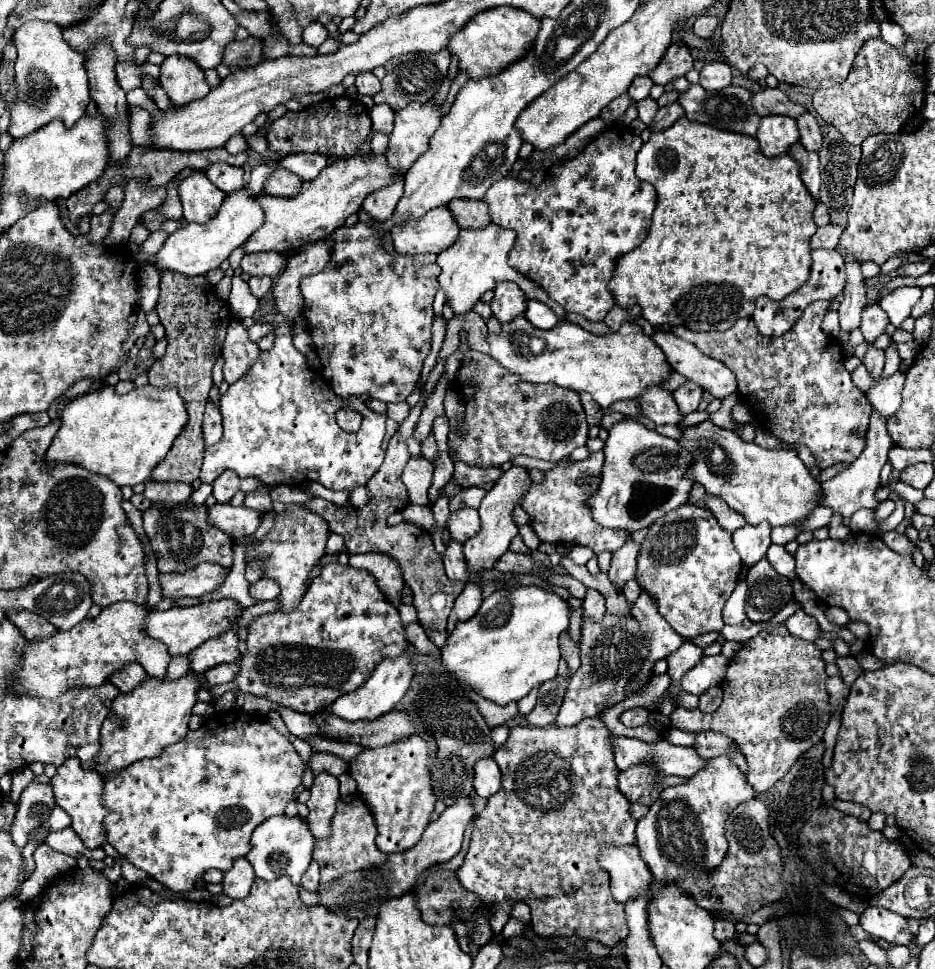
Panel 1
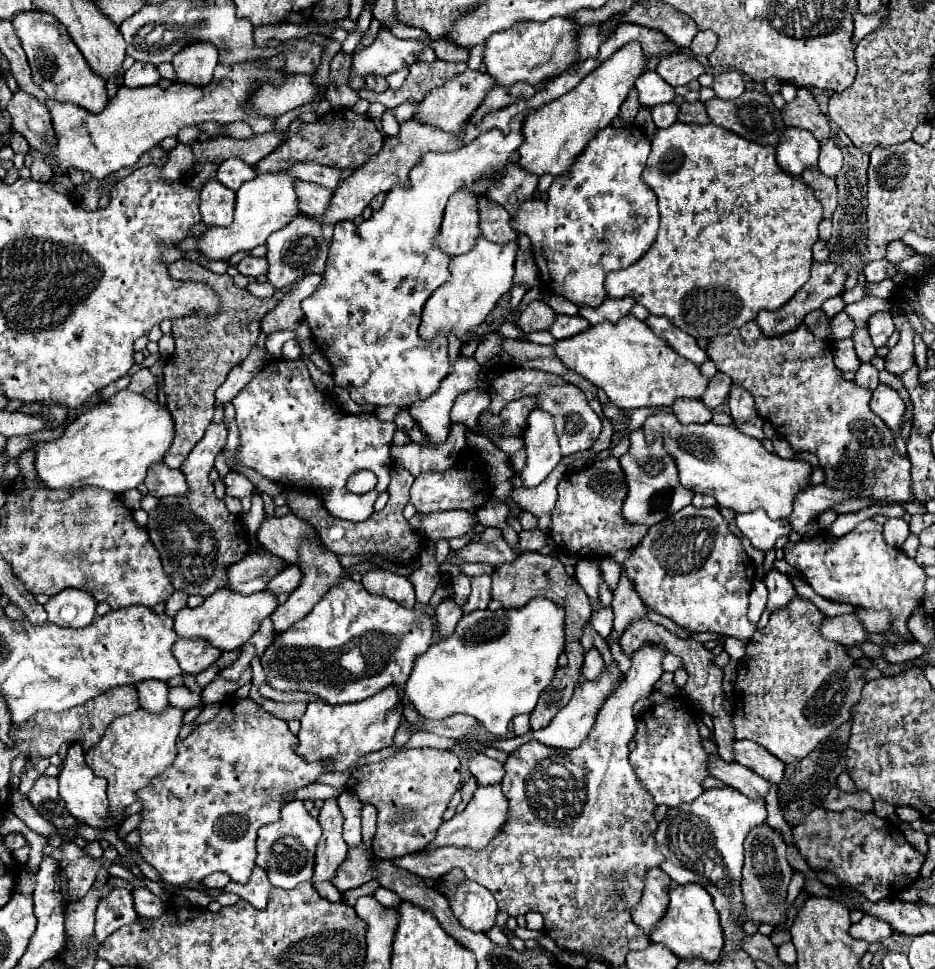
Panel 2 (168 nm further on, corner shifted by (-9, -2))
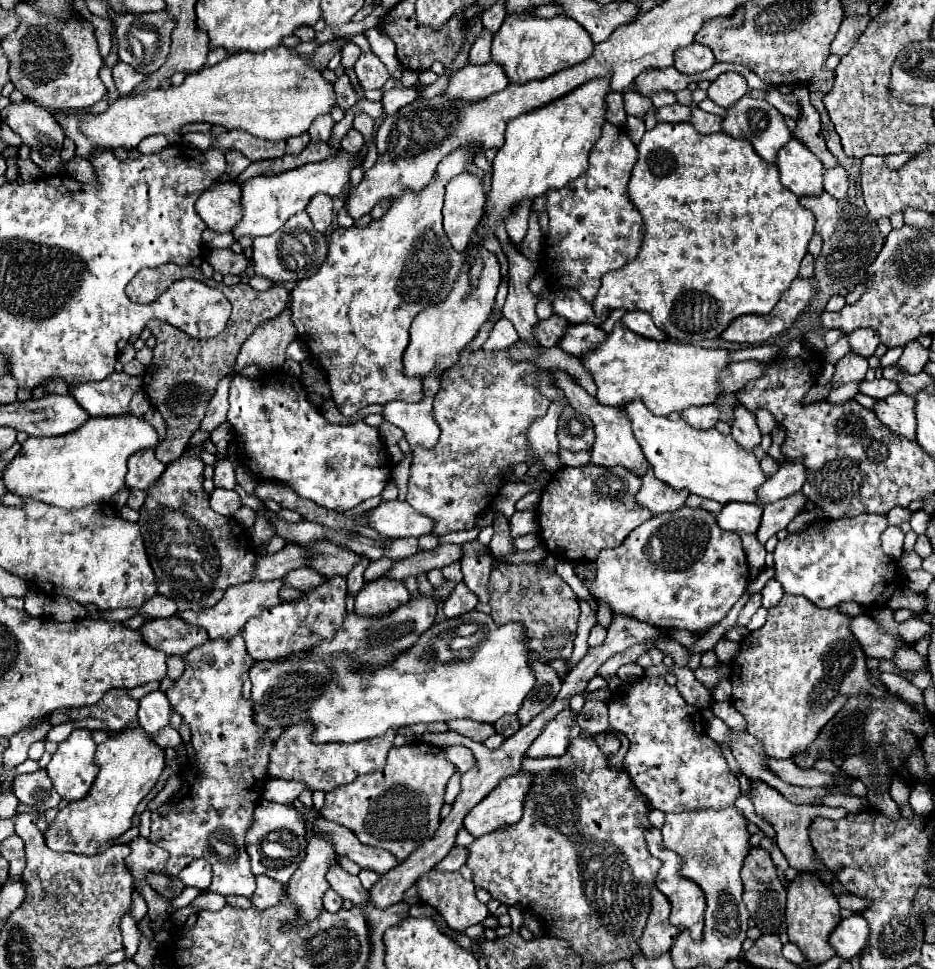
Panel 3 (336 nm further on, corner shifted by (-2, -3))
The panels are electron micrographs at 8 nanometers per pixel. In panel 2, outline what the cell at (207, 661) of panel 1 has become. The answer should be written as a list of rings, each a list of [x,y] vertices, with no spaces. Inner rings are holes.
[[[179,638],[173,644],[173,654],[179,660],[179,666],[185,674],[199,674],[211,664],[215,664],[221,656],[219,648],[213,648],[205,640],[185,640]]]

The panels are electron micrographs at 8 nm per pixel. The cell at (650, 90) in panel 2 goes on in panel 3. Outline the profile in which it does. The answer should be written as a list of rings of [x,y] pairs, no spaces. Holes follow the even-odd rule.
[[[662,91],[662,93],[654,93],[654,95],[650,97],[650,101],[652,101],[652,105],[654,105],[654,107],[674,105],[674,103],[676,103],[676,95],[674,95],[674,93],[670,93],[670,91]]]

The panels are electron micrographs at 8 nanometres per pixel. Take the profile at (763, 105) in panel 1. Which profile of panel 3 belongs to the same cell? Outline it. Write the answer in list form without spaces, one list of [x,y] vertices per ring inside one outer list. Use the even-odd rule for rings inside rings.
[[[798,87],[798,89],[794,89],[794,95],[798,97],[798,101],[802,105],[802,115],[798,119],[798,127],[794,131],[794,137],[798,141],[802,141],[814,155],[818,155],[818,159],[824,163],[826,169],[836,167],[838,161],[826,149],[824,137],[820,133],[820,115],[818,115],[818,111],[812,107],[812,103],[808,99],[808,89],[806,87]]]

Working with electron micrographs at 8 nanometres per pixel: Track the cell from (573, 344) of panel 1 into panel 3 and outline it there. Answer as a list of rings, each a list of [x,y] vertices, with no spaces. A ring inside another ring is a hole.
[[[618,321],[614,331],[606,341],[582,357],[584,367],[592,371],[598,385],[596,399],[602,405],[624,405],[634,399],[644,401],[644,405],[654,413],[668,417],[670,413],[680,413],[688,407],[700,407],[716,403],[720,391],[720,371],[730,365],[728,349],[702,349],[696,345],[684,345],[676,341],[654,341],[646,339],[622,325]]]

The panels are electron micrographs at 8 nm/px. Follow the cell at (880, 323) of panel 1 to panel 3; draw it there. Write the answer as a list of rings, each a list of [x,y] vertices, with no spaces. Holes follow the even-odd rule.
[[[856,329],[854,333],[848,335],[848,341],[850,341],[850,351],[852,353],[860,353],[860,357],[868,359],[876,351],[876,347],[880,343],[880,337],[872,329]]]

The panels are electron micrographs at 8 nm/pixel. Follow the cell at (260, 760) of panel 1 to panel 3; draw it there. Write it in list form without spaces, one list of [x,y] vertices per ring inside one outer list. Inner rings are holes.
[[[232,637],[230,641],[210,641],[206,645],[194,647],[186,653],[184,673],[174,681],[174,687],[166,691],[166,697],[176,711],[190,727],[192,747],[196,751],[196,763],[190,763],[186,771],[181,773],[181,786],[165,803],[152,812],[152,833],[150,841],[160,845],[170,853],[166,863],[166,873],[178,875],[192,859],[204,857],[214,871],[214,885],[210,887],[220,895],[242,895],[252,897],[256,889],[256,877],[250,871],[250,857],[244,849],[244,833],[254,821],[254,807],[262,797],[264,783],[268,781],[268,751],[272,749],[272,741],[260,745],[266,729],[254,723],[252,701],[242,699],[242,683],[248,679],[248,671],[254,665],[254,659],[246,653],[244,639]]]

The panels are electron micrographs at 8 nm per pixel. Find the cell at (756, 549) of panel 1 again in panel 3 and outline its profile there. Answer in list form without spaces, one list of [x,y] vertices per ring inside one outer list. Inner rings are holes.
[[[730,503],[724,505],[716,515],[716,521],[726,531],[746,531],[756,533],[762,519],[762,507],[750,503]]]

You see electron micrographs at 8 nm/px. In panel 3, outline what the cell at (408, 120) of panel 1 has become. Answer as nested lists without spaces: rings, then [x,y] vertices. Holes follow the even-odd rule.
[[[488,61],[484,65],[468,63],[466,67],[462,67],[452,75],[444,95],[448,95],[450,99],[474,101],[506,89],[508,83],[510,81],[498,63],[494,61]]]

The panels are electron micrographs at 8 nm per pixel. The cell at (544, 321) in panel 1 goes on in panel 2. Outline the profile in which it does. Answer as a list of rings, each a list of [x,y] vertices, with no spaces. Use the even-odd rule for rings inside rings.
[[[557,314],[557,316],[555,316],[553,326],[549,328],[549,332],[551,332],[551,334],[557,338],[557,340],[561,340],[561,338],[575,336],[575,334],[579,334],[579,332],[587,330],[587,328],[589,328],[589,322],[587,322],[585,318],[581,318],[581,316]]]

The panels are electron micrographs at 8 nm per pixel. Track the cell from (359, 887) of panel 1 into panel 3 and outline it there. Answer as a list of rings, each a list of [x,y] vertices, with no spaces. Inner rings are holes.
[[[520,769],[516,775],[504,777],[464,819],[464,829],[482,837],[502,825],[512,825],[522,817],[524,797],[532,785],[532,775]]]

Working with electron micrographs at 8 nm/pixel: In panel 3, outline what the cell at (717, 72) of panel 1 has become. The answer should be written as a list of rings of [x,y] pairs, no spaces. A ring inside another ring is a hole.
[[[724,73],[718,79],[712,81],[708,89],[708,99],[712,99],[716,105],[728,109],[730,105],[738,103],[748,91],[746,79],[738,73]]]

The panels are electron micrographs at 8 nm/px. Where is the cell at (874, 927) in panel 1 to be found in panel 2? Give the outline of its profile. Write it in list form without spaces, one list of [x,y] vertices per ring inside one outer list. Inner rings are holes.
[[[865,914],[861,918],[861,922],[857,922],[857,924],[851,926],[849,934],[853,938],[861,938],[861,940],[867,940],[867,942],[877,942],[877,940],[889,938],[893,934],[893,928],[891,928],[889,922],[883,922],[883,920],[875,918],[875,916]]]

